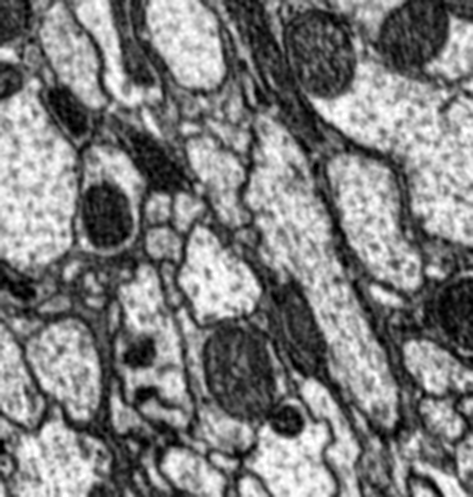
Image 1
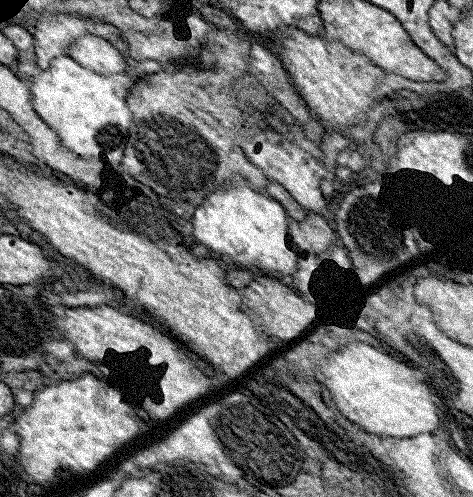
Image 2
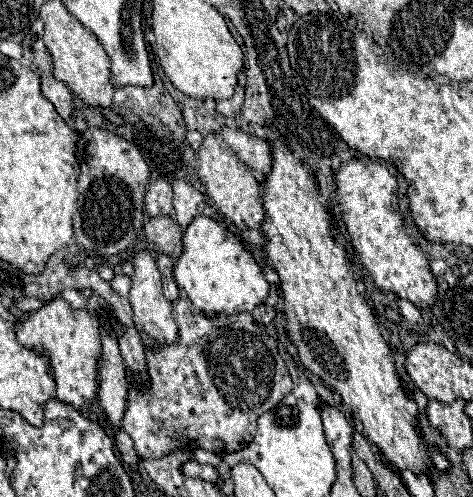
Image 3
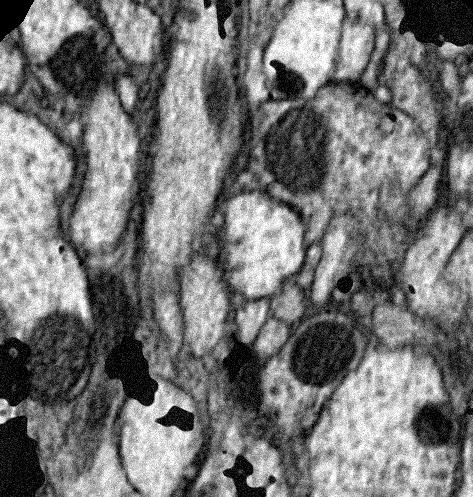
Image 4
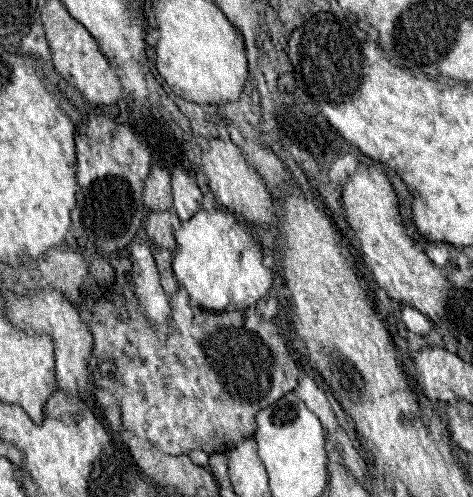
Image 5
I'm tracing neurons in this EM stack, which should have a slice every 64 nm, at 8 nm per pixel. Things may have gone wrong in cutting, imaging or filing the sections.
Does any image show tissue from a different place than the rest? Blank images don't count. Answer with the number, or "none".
none

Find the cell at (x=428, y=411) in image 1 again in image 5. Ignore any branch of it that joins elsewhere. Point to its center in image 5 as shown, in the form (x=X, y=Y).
(x=468, y=432)

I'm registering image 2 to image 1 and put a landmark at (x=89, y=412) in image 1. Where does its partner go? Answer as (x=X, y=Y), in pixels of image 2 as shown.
(x=283, y=43)

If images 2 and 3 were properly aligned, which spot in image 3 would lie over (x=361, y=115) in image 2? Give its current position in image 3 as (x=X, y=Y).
(x=60, y=313)

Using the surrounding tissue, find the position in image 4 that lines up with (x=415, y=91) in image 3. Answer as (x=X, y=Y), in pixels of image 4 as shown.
(x=1, y=281)

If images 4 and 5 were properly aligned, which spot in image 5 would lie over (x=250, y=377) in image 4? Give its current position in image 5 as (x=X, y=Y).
(x=154, y=149)

